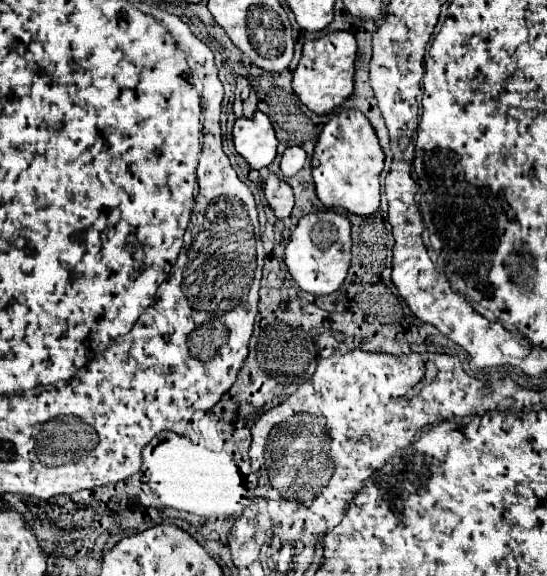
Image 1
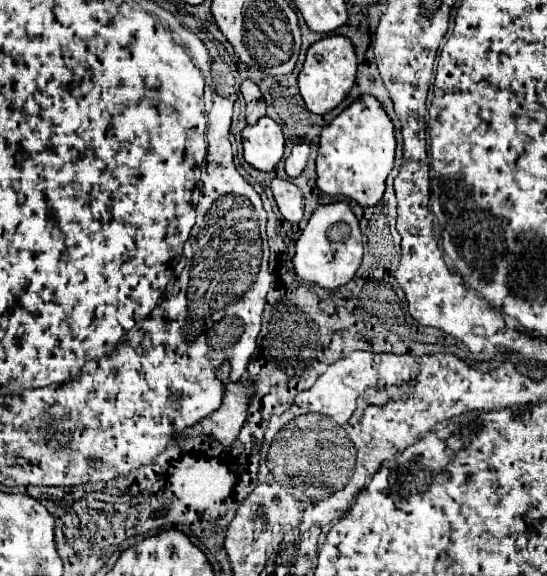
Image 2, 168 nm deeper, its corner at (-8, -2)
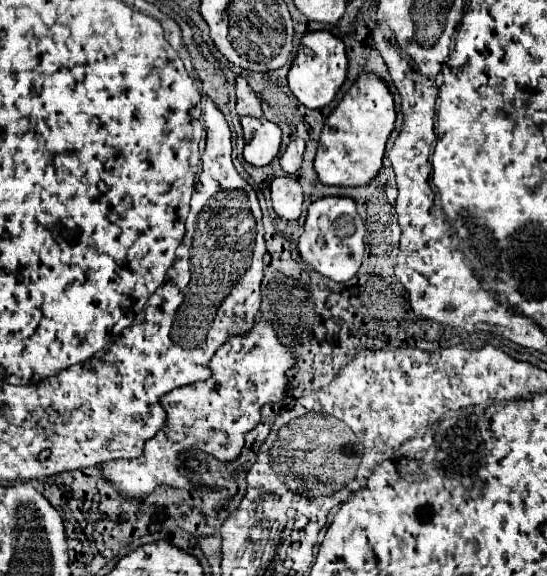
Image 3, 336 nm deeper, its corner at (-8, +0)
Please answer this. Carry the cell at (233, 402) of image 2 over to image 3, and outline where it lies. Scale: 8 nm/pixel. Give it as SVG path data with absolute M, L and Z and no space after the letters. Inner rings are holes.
M257 320L249 336L237 336L219 348L211 360L213 374L209 380L175 388L161 398L167 412L167 426L147 440L141 458L103 464L103 478L111 480L121 494L141 498L147 498L147 494L151 494L159 484L191 488L189 480L179 474L177 454L197 448L223 462L237 458L245 444L245 434L259 424L261 406L267 402L281 402L285 398L285 372L293 366L293 360L295 358L289 350L279 344L273 326L265 320ZM203 410L207 410L207 414L203 414ZM209 410L215 410L215 414Z

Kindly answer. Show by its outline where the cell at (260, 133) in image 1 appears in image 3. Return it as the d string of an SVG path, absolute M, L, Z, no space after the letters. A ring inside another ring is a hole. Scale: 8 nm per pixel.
M241 118L245 150L243 158L253 166L267 166L281 146L281 128L265 118Z

